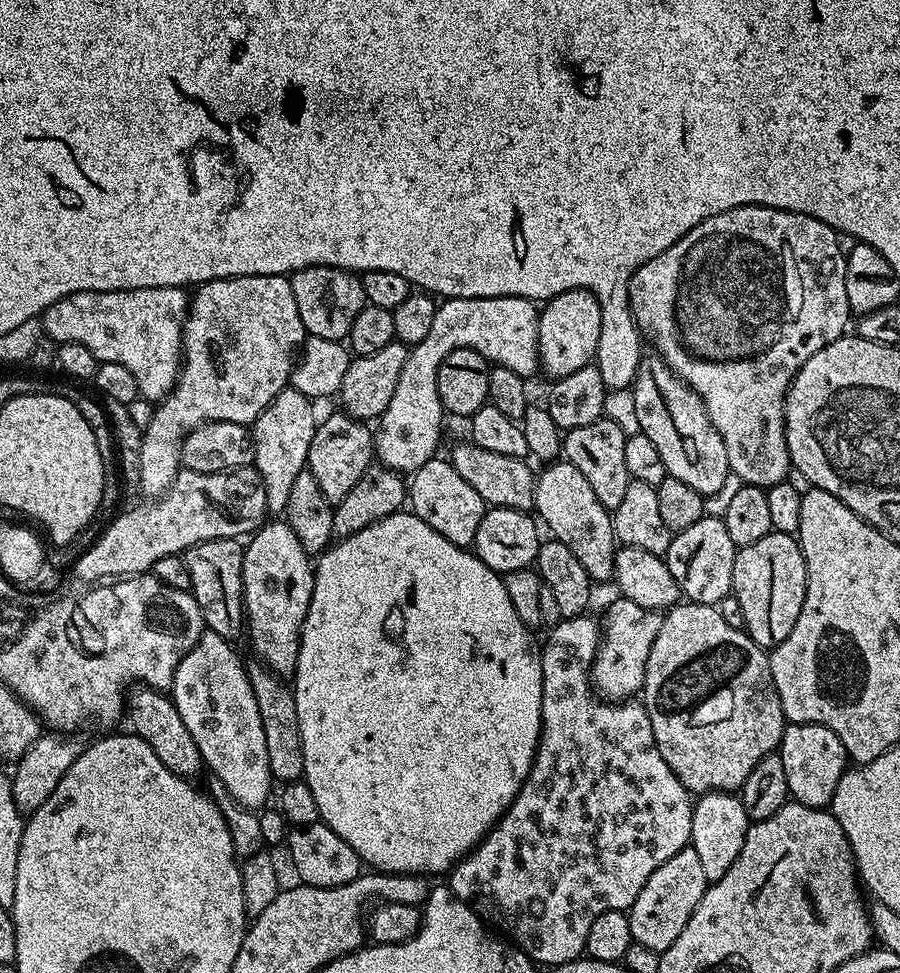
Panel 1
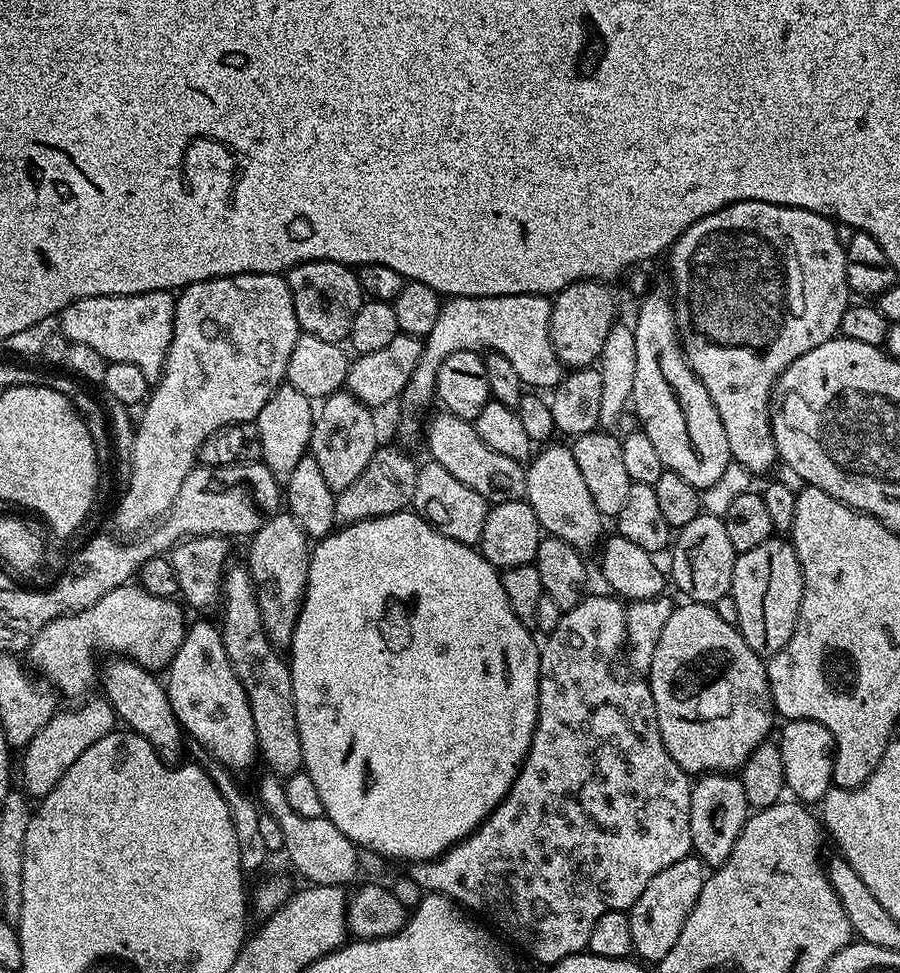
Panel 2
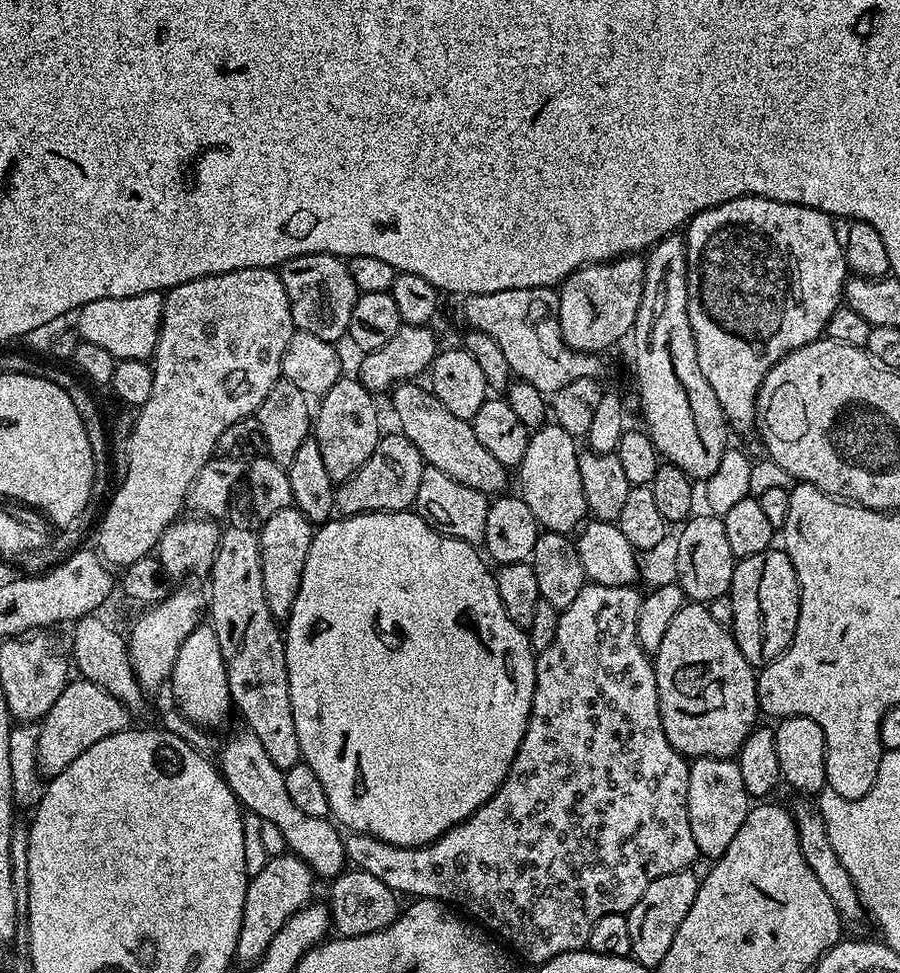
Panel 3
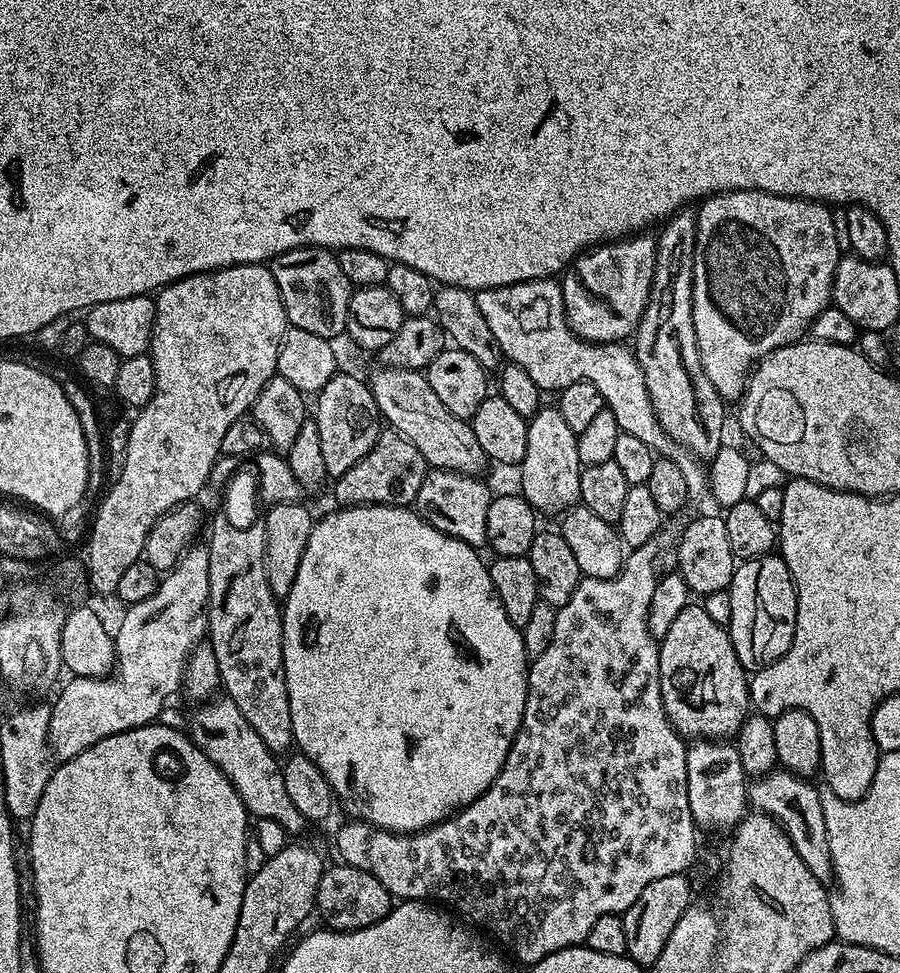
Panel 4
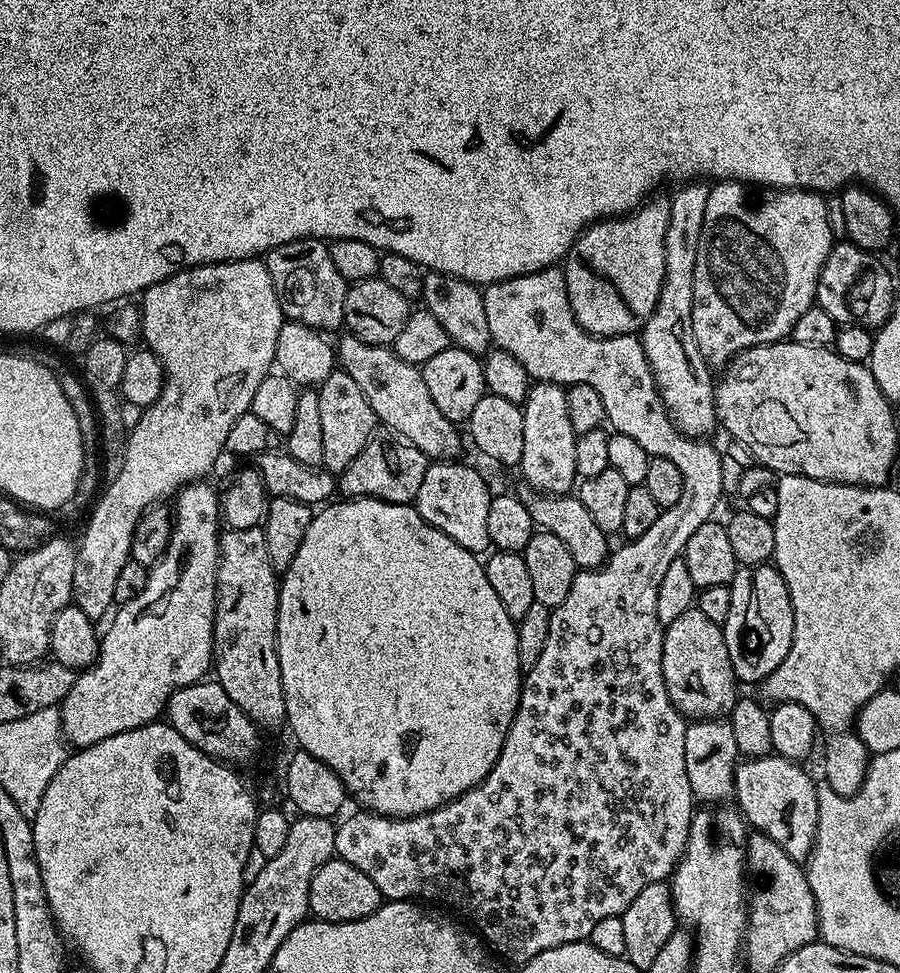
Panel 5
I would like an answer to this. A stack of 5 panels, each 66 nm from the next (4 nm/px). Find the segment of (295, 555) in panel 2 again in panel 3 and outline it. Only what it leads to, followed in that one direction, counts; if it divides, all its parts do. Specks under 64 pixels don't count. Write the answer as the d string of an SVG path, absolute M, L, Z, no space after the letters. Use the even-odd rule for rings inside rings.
M293 506L270 514L270 518L259 525L262 590L266 590L266 606L277 621L287 621L292 613L294 598L298 598L298 586L302 582L302 570L306 566L306 554L310 554L310 542L314 525Z

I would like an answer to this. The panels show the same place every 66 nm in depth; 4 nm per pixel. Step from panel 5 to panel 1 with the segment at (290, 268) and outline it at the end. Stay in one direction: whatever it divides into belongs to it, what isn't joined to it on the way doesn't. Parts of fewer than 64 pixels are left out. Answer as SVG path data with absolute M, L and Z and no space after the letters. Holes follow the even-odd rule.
M319 264L291 273L290 279L294 302L298 305L298 318L302 318L305 333L308 336L343 341L350 326L354 326L354 318L358 318L366 303L360 276L342 268Z

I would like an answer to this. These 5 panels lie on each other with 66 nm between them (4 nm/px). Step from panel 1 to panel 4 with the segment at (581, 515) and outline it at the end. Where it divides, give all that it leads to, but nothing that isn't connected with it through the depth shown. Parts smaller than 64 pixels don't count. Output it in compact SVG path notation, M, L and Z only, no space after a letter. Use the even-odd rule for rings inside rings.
M542 406L528 420L526 458L518 466L520 488L524 499L531 502L537 513L563 514L567 508L580 504L580 469L576 438L578 433L566 426L559 407Z

